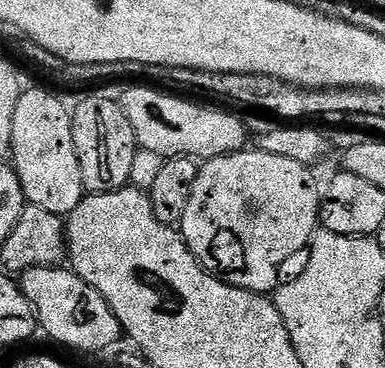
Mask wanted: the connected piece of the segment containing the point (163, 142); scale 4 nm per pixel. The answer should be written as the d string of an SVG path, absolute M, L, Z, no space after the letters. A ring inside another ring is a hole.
M130 88L120 103L128 122L132 122L132 134L136 134L141 150L152 150L164 158L188 156L205 162L217 156L241 152L247 147L246 124L230 112L218 108L201 108L190 100L157 92L154 88Z

